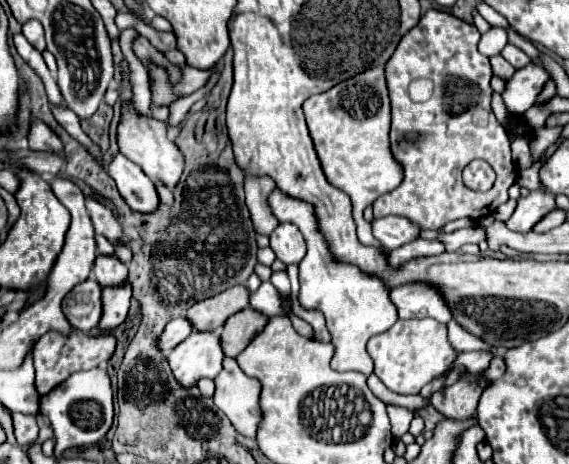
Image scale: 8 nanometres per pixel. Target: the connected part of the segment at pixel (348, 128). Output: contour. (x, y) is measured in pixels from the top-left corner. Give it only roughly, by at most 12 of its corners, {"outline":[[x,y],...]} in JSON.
{"outline":[[384,68],[302,108],[326,180],[364,208],[402,182]]}

